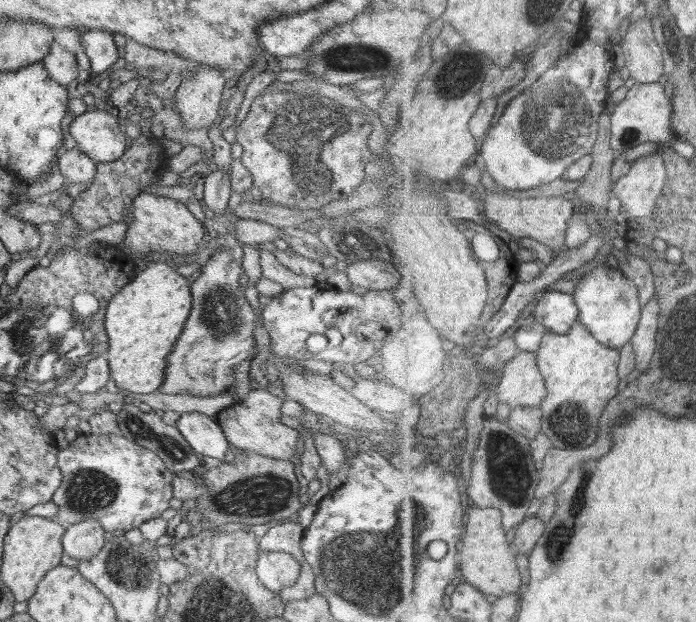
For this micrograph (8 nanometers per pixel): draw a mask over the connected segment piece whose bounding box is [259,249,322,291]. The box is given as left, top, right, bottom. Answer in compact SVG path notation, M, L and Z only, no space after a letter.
M266 249L260 251L259 260L262 269L262 276L280 283L285 291L296 287L312 289L322 282L319 278L312 276L306 277L303 275L297 275L284 266L274 254Z

